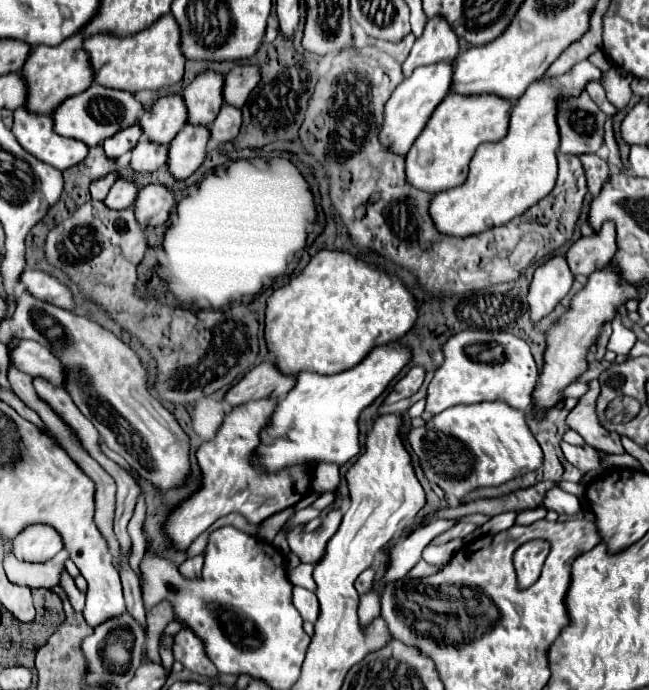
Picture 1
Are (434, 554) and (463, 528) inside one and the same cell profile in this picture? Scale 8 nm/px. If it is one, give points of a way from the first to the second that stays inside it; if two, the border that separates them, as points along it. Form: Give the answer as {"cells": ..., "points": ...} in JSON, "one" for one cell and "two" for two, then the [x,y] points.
{"cells":"two","points":[[430,544],[438,546],[444,545],[456,538],[463,539]]}

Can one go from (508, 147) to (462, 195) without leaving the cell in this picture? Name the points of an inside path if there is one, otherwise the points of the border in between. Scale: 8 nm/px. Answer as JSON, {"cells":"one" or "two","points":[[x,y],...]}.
{"cells":"one","points":[[505,169]]}

